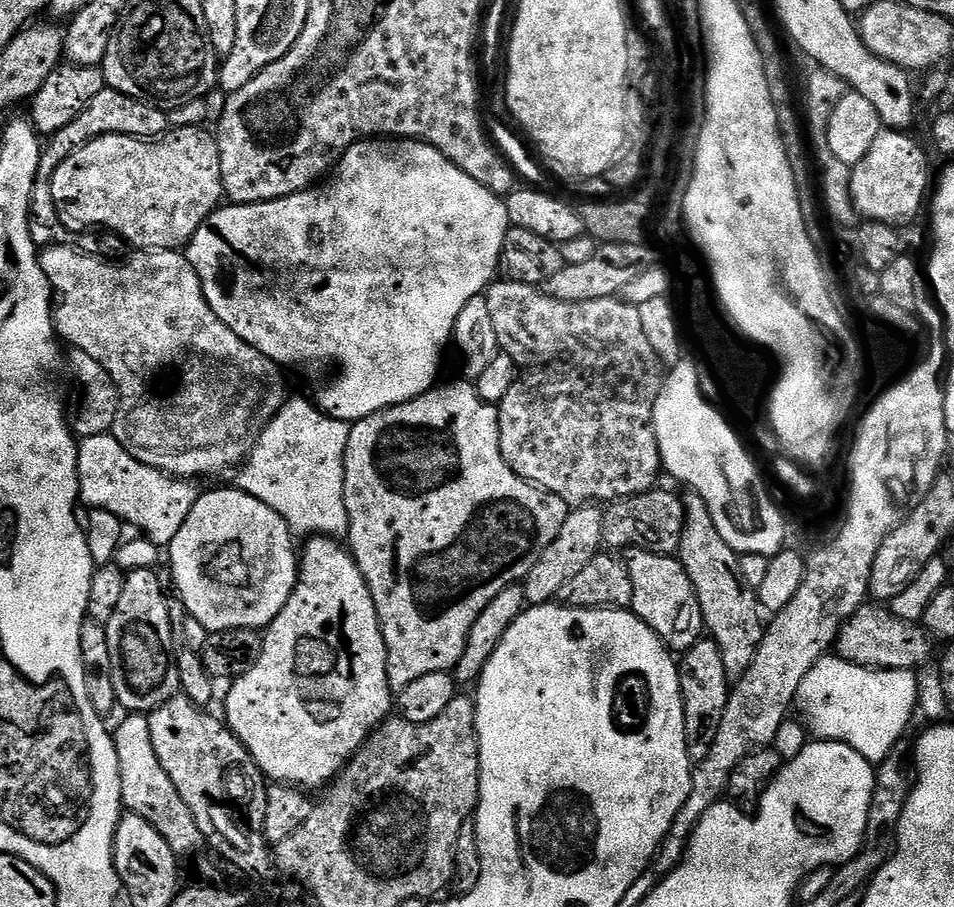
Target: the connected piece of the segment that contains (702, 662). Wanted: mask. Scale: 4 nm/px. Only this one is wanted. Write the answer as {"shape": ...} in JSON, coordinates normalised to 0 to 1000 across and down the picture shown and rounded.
{"shape":[[[745,703],[734,705],[730,711],[716,720],[711,735],[717,766],[721,835],[727,840],[733,840],[740,836],[740,831],[744,831],[744,822],[748,822],[748,814],[753,814],[753,800],[757,800],[757,787],[761,787],[765,751],[755,714]]]}

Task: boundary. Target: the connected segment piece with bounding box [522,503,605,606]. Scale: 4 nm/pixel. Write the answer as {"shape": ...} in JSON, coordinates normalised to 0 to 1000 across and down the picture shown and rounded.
{"shape":[[[624,555],[604,558],[599,561],[589,576],[589,584],[585,584],[585,593],[568,606],[564,620],[556,627],[547,643],[549,646],[549,660],[555,667],[572,666],[582,663],[590,654],[593,642],[604,634],[631,607],[633,600],[633,566],[632,559]]]}

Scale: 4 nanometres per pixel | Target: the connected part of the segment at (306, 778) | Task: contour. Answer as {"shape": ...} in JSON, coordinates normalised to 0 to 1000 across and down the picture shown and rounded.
{"shape":[[[331,589],[322,596],[323,600],[317,604],[317,612],[312,617],[312,634],[310,645],[296,673],[288,679],[276,698],[277,720],[270,725],[270,730],[262,739],[258,739],[253,745],[246,746],[242,751],[243,760],[239,763],[239,768],[235,772],[235,785],[237,797],[242,803],[244,809],[255,818],[260,825],[260,832],[277,851],[282,851],[289,862],[301,862],[316,870],[331,869],[343,865],[355,856],[356,850],[365,842],[365,839],[372,834],[376,825],[385,818],[387,811],[408,793],[410,783],[413,781],[413,761],[407,751],[407,718],[403,699],[398,695],[398,682],[394,665],[390,658],[390,652],[386,649],[386,644],[382,641],[382,634],[377,631],[377,625],[373,623],[373,615],[360,599],[356,601],[355,594]]]}

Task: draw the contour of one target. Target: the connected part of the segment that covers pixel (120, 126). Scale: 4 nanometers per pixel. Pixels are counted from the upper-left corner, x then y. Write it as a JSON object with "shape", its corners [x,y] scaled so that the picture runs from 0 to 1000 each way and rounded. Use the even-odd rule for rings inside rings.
{"shape":[[[111,95],[107,99],[107,104],[102,104],[99,107],[99,112],[94,112],[94,117],[90,117],[90,121],[86,121],[86,126],[82,126],[82,130],[78,130],[78,135],[65,139],[65,143],[53,147],[51,154],[55,155],[51,159],[49,155],[45,160],[42,170],[38,204],[34,211],[31,246],[34,248],[34,264],[38,266],[39,270],[50,271],[60,264],[59,256],[55,252],[55,246],[58,248],[61,243],[59,225],[55,222],[55,193],[57,187],[61,187],[61,183],[65,179],[69,179],[69,174],[73,174],[73,170],[81,168],[87,159],[92,159],[95,154],[103,153],[104,150],[129,148],[148,152],[167,152],[173,149],[178,141],[177,125],[168,119],[171,118],[165,117],[154,109],[133,106]]]}

